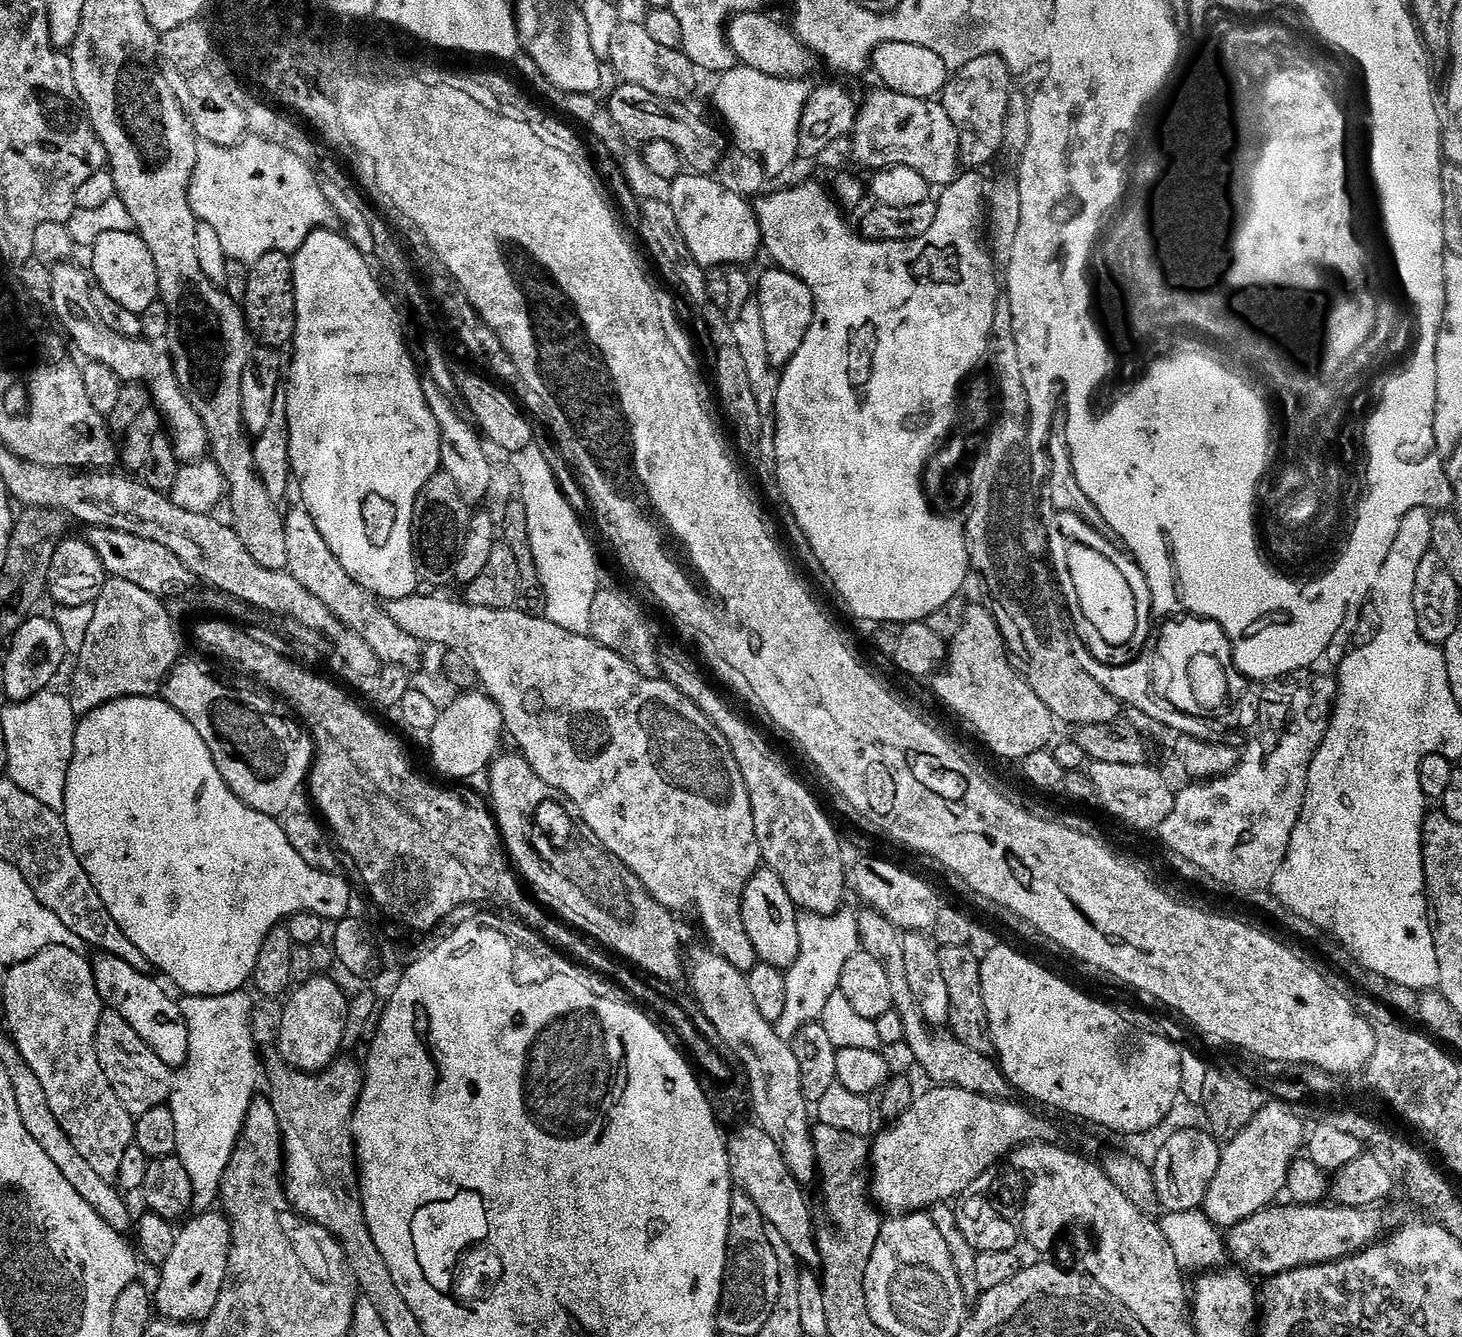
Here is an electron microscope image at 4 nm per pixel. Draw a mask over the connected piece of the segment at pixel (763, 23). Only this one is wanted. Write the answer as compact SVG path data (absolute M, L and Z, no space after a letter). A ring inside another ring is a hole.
M767 11L745 12L738 16L733 16L728 33L729 40L736 40L736 45L731 47L735 57L741 65L748 65L754 70L764 71L768 76L779 76L787 78L804 78L808 71L818 63L818 56L799 39L796 33L786 23L775 20L772 16L767 16Z

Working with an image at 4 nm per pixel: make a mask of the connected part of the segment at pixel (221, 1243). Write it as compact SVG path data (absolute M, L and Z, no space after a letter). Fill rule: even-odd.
M223 1213L206 1214L179 1231L178 1239L173 1243L171 1250L174 1248L162 1270L157 1293L160 1300L182 1298L178 1308L184 1310L184 1284L188 1284L188 1280L192 1280L192 1284L196 1284L196 1280L208 1280L208 1284L227 1285L230 1276L229 1254L234 1245L234 1226L230 1223L231 1219Z

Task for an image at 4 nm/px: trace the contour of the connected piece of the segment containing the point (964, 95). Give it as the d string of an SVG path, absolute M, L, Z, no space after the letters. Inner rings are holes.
M984 55L982 58L976 58L974 61L967 63L955 76L949 81L949 84L942 93L942 103L948 112L948 116L957 122L963 120L973 120L973 134L965 137L965 152L963 153L963 161L972 168L982 168L989 165L999 154L998 148L1002 148L1005 141L1005 123L1002 123L1002 110L999 110L997 100L1009 101L1012 96L1010 90L1011 71L1003 66L1001 61L994 55Z

